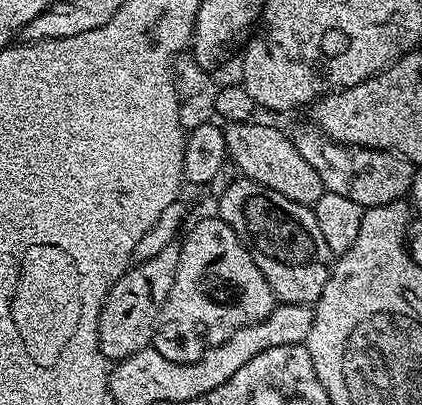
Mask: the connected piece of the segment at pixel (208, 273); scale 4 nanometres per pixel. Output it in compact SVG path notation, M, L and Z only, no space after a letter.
M212 216L195 222L185 241L180 242L181 254L179 267L175 271L175 283L167 299L159 306L157 325L153 329L152 348L157 349L163 359L171 359L184 365L198 361L211 347L226 341L239 327L259 323L273 310L275 304L271 287L267 279L263 279L263 271L255 267L246 242L241 241L220 216Z

